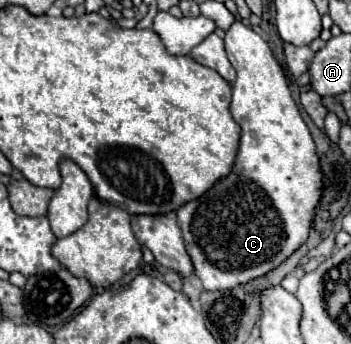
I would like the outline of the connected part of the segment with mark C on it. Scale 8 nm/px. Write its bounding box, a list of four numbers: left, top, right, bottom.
[176,21,324,291]

